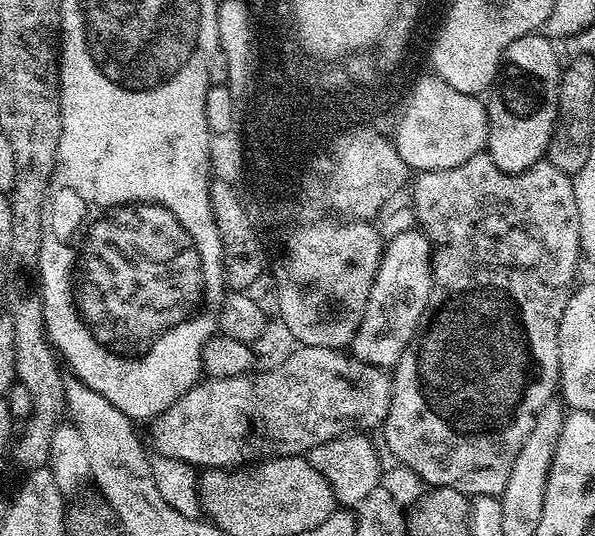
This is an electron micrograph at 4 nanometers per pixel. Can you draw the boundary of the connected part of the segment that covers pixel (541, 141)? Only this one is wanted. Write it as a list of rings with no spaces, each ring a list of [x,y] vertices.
[[[536,32],[508,43],[504,51],[502,67],[484,101],[488,115],[485,152],[500,171],[519,173],[546,156],[558,118],[558,92],[564,68],[554,49],[557,49],[555,42]]]

